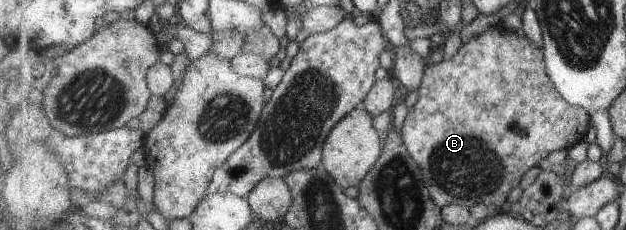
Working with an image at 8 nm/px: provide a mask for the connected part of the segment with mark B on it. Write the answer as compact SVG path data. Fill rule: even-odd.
M493 25L479 35L469 39L449 59L444 59L435 64L427 64L424 70L421 87L418 89L419 98L415 105L411 107L405 117L401 137L407 146L408 152L411 153L413 159L417 161L421 168L425 183L429 187L429 191L433 201L444 208L451 204L471 207L480 203L484 203L497 210L502 210L508 206L510 193L521 183L523 175L531 169L539 165L543 159L547 159L555 149L569 150L573 145L583 141L587 131L589 131L591 116L583 106L571 105L570 102L563 97L562 93L556 88L555 82L549 77L546 57L543 49L529 37L519 37L515 29L508 29L502 25Z

